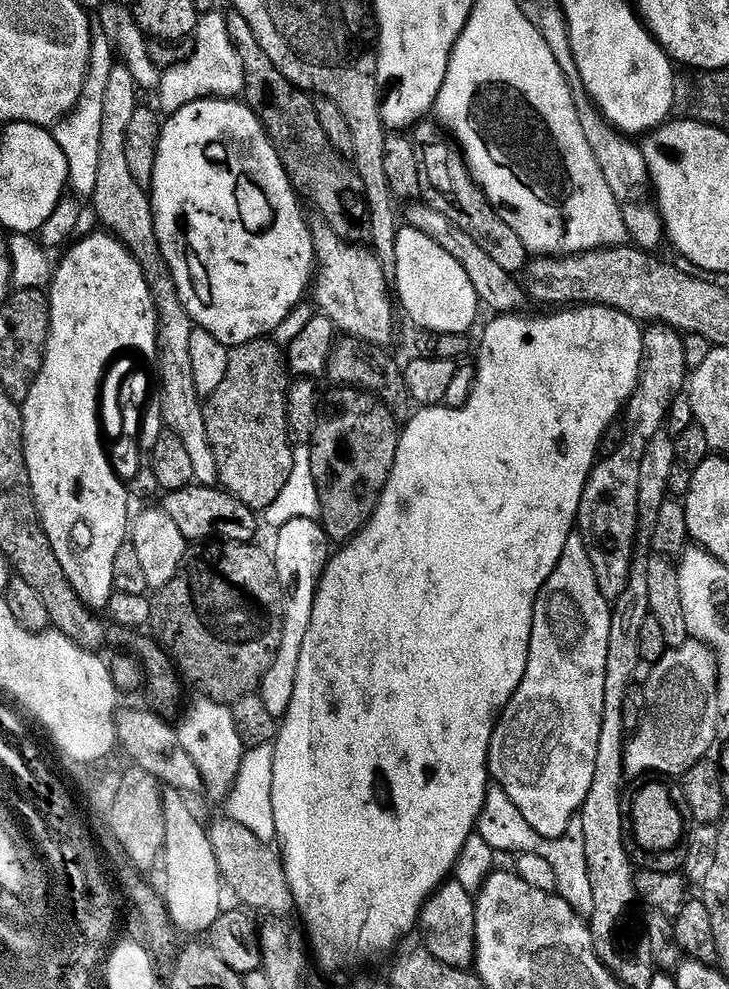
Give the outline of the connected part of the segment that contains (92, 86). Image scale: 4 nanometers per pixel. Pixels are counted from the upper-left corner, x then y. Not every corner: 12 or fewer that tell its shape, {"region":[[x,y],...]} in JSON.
{"region":[[92,24],[88,77],[75,108],[55,125],[68,188],[98,186],[102,105],[114,40]]}

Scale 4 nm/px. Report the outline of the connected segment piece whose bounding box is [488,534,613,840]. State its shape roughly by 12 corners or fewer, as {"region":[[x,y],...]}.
{"region":[[583,536],[536,595],[488,775],[547,840],[590,794],[613,605]]}

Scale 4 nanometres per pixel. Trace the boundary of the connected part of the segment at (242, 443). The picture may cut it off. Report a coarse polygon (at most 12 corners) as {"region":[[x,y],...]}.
{"region":[[239,344],[206,398],[218,484],[263,513],[290,482],[290,373]]}

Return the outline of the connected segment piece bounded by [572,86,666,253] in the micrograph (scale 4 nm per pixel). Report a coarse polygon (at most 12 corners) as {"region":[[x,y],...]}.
{"region":[[583,87],[582,134],[624,214],[631,241],[655,253],[664,215],[644,149]]}

